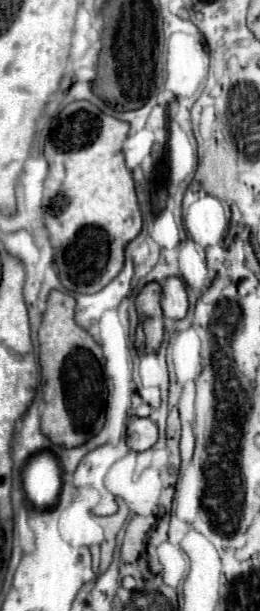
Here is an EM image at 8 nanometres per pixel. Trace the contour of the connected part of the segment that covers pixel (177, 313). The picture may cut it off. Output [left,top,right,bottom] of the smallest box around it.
[161,277,189,319]

